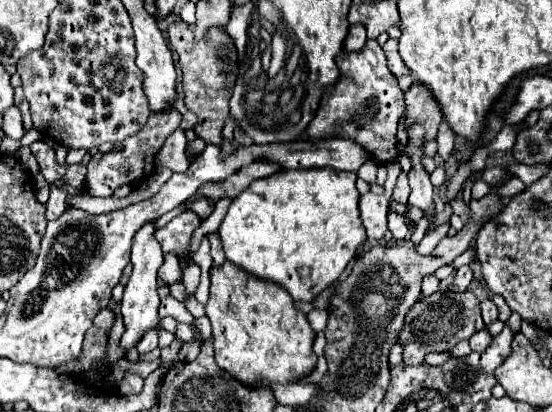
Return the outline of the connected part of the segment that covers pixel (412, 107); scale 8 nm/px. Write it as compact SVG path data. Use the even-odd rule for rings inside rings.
M414 81L412 87L404 93L404 99L406 99L406 127L410 123L418 123L426 131L426 143L434 141L438 125L442 123L442 111L434 101L432 93L420 81Z

